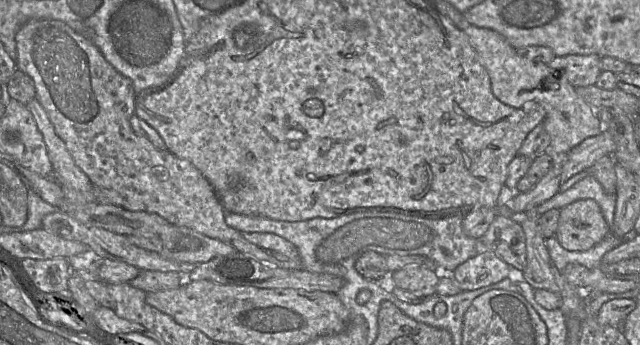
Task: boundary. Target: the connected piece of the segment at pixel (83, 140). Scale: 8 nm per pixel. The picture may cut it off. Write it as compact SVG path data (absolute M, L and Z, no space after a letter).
M32 19L16 33L16 67L34 82L36 98L48 114L57 135L65 142L76 165L95 186L118 192L125 199L125 209L156 213L179 227L189 227L211 238L232 245L238 252L262 263L284 269L303 270L297 247L274 233L238 231L226 223L226 211L211 183L190 161L168 150L156 148L148 139L136 135L130 125L138 94L132 81L118 72L87 38L62 21Z

